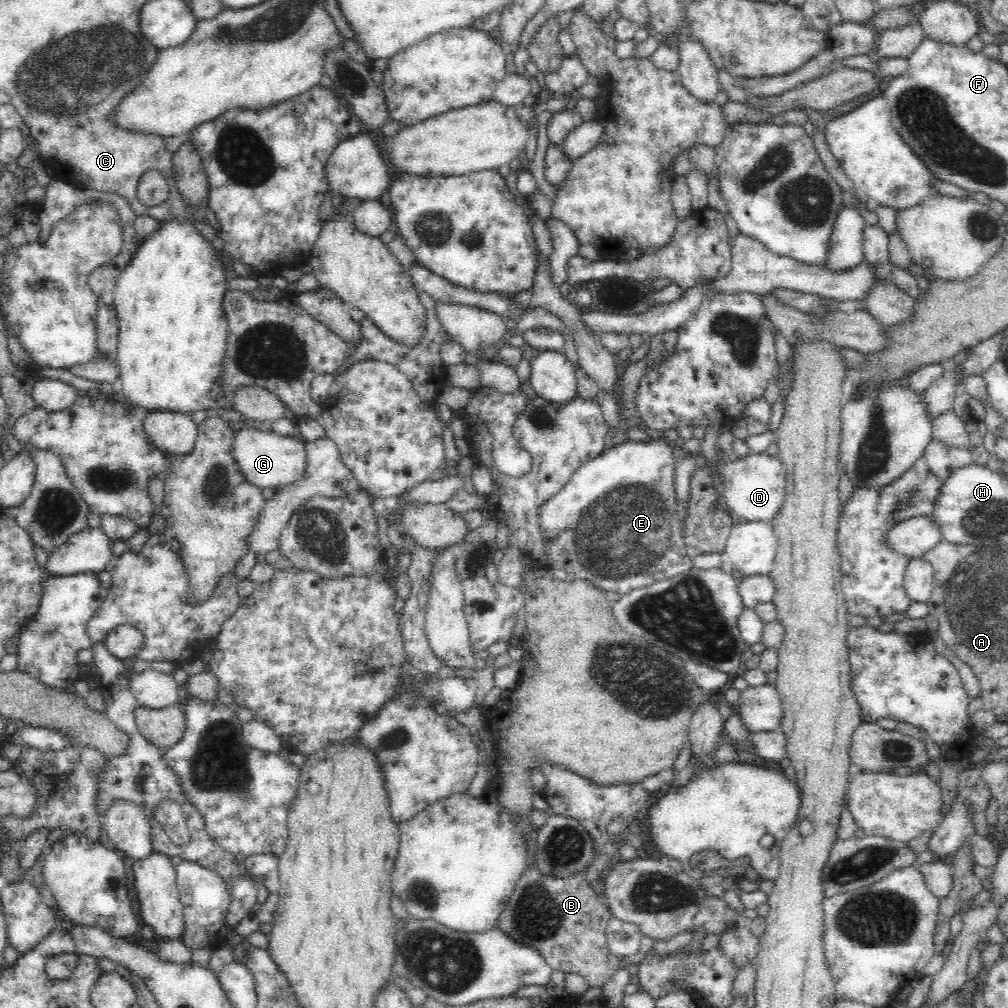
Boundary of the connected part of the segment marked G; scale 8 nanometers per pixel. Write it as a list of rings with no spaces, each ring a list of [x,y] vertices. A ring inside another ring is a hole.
[[[241,427],[233,434],[231,453],[235,463],[240,467],[240,472],[250,483],[265,490],[268,494],[304,476],[306,449],[304,443],[296,435],[281,436],[273,430]]]

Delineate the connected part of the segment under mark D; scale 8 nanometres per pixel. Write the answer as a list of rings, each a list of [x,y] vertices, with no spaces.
[[[749,452],[735,461],[722,463],[722,481],[719,485],[722,505],[735,521],[771,521],[782,509],[786,494],[785,468],[778,456]]]

